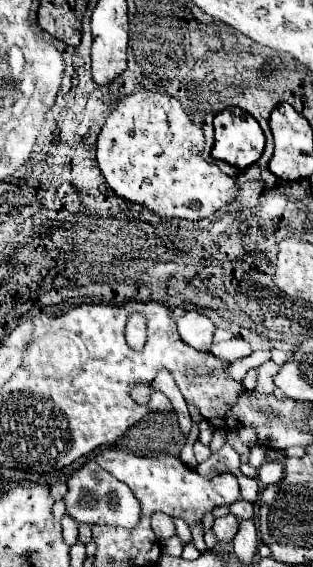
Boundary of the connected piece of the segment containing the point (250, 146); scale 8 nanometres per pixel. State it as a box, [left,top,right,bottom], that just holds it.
[212,107,264,167]

